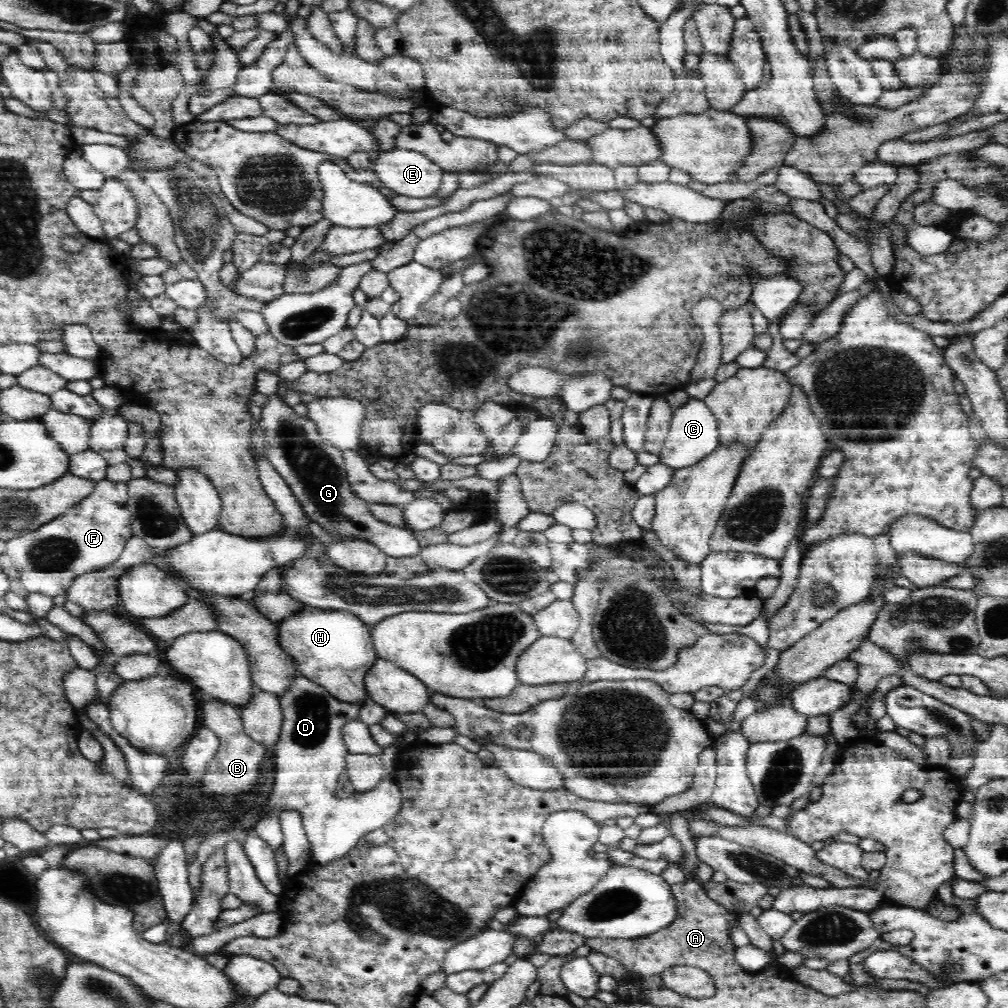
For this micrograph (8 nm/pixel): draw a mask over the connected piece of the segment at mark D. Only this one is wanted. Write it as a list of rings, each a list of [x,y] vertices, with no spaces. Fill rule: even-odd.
[[[299,675],[295,684],[279,698],[284,716],[280,738],[275,743],[275,782],[263,806],[262,818],[272,810],[297,810],[311,844],[311,858],[329,863],[344,856],[369,831],[394,822],[401,809],[401,792],[395,779],[386,778],[373,789],[354,792],[350,798],[336,797],[336,782],[346,770],[348,750],[343,740],[344,724],[358,720],[362,706],[337,700],[322,686]],[[352,802],[352,806],[344,806]]]

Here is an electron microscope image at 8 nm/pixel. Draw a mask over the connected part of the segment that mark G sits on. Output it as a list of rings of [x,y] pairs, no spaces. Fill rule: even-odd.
[[[274,394],[268,396],[261,410],[259,426],[267,439],[267,459],[289,484],[309,518],[318,522],[326,532],[332,532],[334,542],[355,536],[378,545],[388,557],[419,554],[422,546],[414,532],[378,520],[369,511],[369,502],[351,492],[343,451],[322,438],[310,417],[299,415],[286,401]]]

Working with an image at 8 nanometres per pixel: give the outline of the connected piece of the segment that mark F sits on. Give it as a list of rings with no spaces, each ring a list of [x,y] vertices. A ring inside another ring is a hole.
[[[102,480],[92,493],[71,506],[62,516],[32,532],[7,540],[4,552],[13,560],[22,585],[30,592],[54,598],[65,594],[72,581],[81,574],[116,562],[128,539],[133,537],[129,498],[126,483]]]

